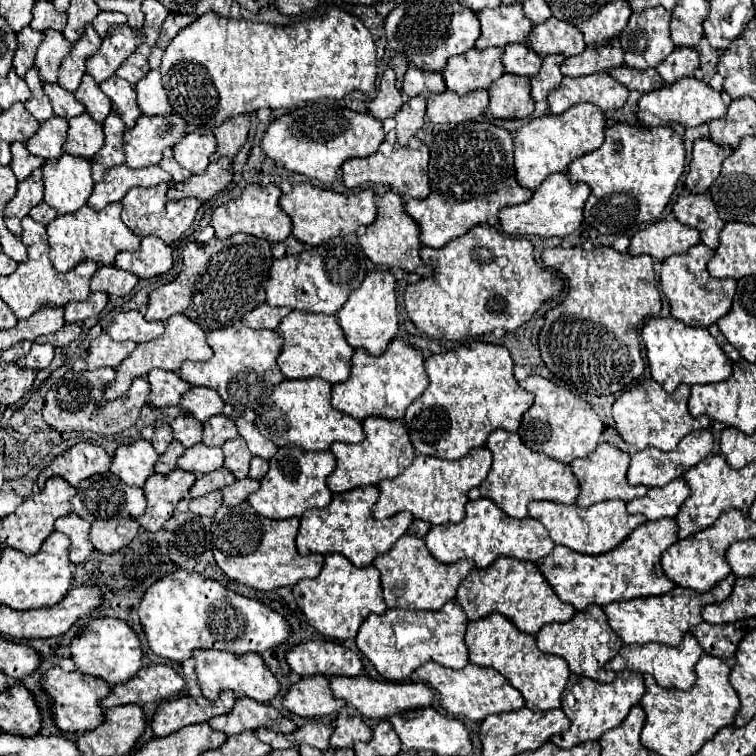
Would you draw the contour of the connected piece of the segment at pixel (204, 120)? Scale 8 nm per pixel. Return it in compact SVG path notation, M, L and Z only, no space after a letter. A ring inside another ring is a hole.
M330 6L318 18L294 24L292 34L268 22L234 20L216 16L216 12L206 12L168 44L160 64L162 86L168 92L174 112L178 112L186 122L206 128L216 128L230 116L252 114L258 108L292 110L304 102L317 102L325 98L341 100L352 90L362 90L368 94L374 92L376 72L376 46L370 30L360 18L334 6Z

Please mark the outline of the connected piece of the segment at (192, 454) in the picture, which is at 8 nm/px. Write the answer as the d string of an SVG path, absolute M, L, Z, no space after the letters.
M196 444L178 458L178 468L186 472L194 472L196 476L208 474L212 470L222 468L222 450L220 448L208 448L204 444Z

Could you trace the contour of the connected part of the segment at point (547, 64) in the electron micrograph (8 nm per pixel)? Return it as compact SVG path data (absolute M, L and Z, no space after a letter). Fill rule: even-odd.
M550 54L550 56L542 58L542 68L540 68L538 76L534 76L530 80L534 102L546 100L548 92L558 88L558 84L562 82L562 74L560 74L560 64L562 62L564 62L564 56L560 56L560 54Z

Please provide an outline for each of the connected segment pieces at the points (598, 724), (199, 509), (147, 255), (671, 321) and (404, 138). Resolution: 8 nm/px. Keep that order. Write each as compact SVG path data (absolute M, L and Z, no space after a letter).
M632 670L618 672L614 682L610 682L610 684L594 682L590 678L572 674L562 692L562 712L568 716L570 728L568 728L568 732L552 736L550 742L556 744L558 748L572 748L580 742L600 740L600 736L604 732L616 728L626 718L630 708L640 702L642 694L644 694L644 678L642 678L642 674L632 672Z
M216 490L202 498L190 500L190 510L198 516L214 516L214 512L220 508L220 504L222 504L222 492Z
M148 236L142 238L138 250L118 252L114 266L126 272L134 272L138 278L152 278L172 268L172 248L162 240Z
M650 318L642 326L642 342L652 378L666 390L674 392L680 384L714 384L732 374L732 362L704 328L692 328L676 318Z
M414 96L410 98L394 116L396 120L396 136L398 144L406 146L410 138L422 128L424 124L424 112L426 112L426 98L424 96Z

